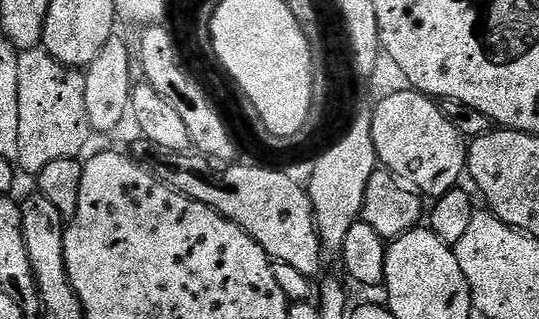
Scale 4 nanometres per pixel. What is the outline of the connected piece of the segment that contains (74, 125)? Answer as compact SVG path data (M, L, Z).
M35 47L18 53L20 143L16 165L23 174L37 175L52 159L83 156L82 148L92 138L88 111L84 107L85 90L85 76L77 68L61 65L45 49Z

